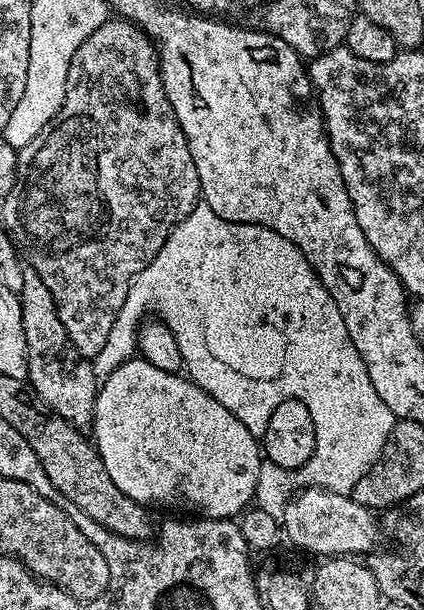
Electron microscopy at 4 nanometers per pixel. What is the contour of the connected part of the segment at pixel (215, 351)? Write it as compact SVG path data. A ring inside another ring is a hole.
M205 203L197 205L167 235L164 247L160 247L160 251L152 259L152 263L148 263L144 267L144 271L140 271L132 279L132 283L128 287L128 299L124 299L124 307L120 307L120 315L116 315L116 323L112 323L112 331L108 331L108 343L104 343L104 347L100 347L98 354L92 358L94 374L99 379L105 379L117 365L131 360L135 356L138 330L147 315L156 315L157 320L170 328L171 335L174 336L180 347L182 363L190 380L195 381L208 395L212 395L212 399L216 399L216 403L220 403L220 407L228 407L228 411L232 411L232 415L236 415L236 419L240 419L240 423L244 423L244 427L248 427L248 431L252 431L254 437L261 439L265 435L268 419L272 419L272 411L276 411L280 402L294 397L298 401L302 401L304 407L308 407L308 413L312 415L312 423L316 427L314 454L312 459L308 459L308 463L304 467L282 475L278 481L280 488L294 491L299 487L313 487L315 489L327 489L333 493L353 494L356 483L360 483L360 479L364 479L364 475L368 475L372 463L376 463L384 443L390 437L396 418L394 412L384 403L384 399L380 399L380 395L376 395L376 387L372 387L372 379L368 379L364 359L356 351L356 347L344 327L340 307L336 307L332 295L328 295L324 283L314 274L314 269L300 251L300 247L296 247L296 243L284 239L284 235L276 235L276 231L272 231L268 227L220 219L220 215L216 215L216 211L212 211L212 207L208 207Z

